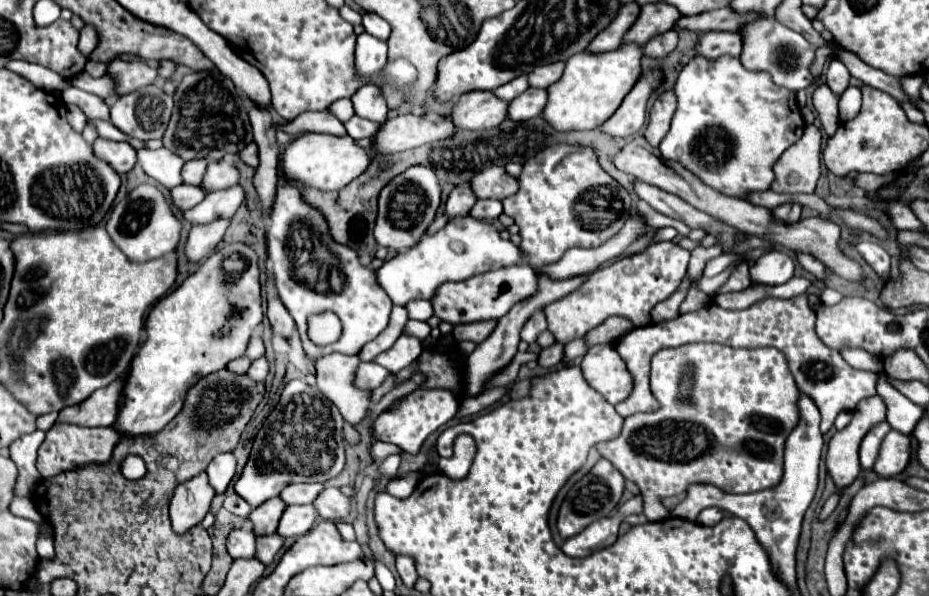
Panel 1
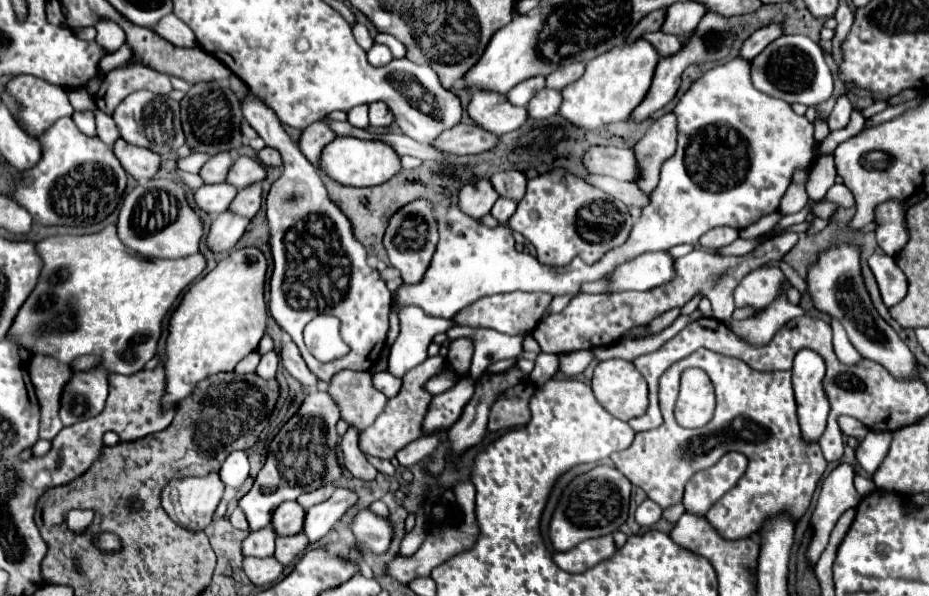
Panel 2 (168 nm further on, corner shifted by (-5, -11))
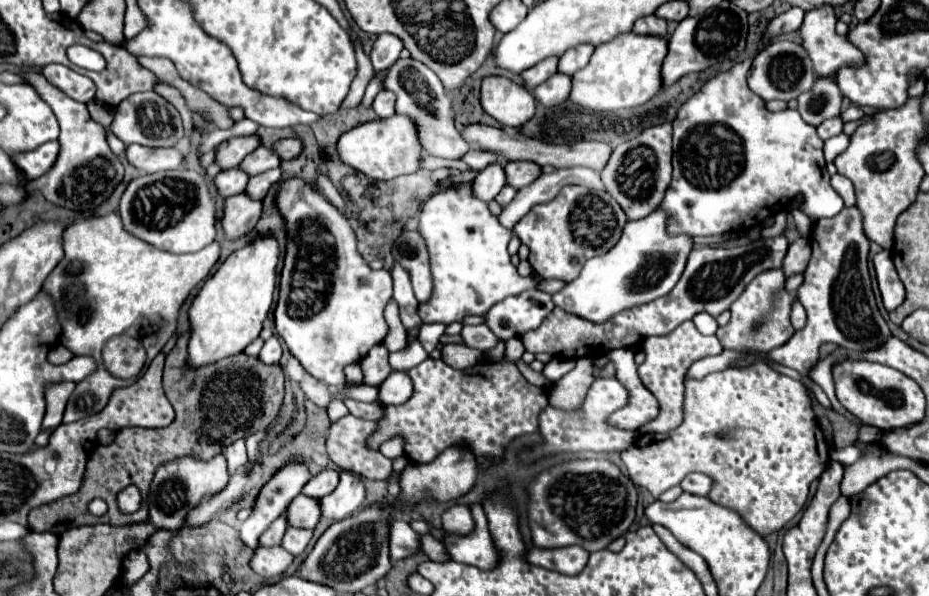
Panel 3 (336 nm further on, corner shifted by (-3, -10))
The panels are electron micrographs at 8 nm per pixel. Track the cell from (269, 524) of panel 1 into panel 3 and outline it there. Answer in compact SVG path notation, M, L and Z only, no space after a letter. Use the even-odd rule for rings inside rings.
M297 495L289 505L289 525L291 527L303 527L303 529L315 529L321 519L321 505L313 497Z

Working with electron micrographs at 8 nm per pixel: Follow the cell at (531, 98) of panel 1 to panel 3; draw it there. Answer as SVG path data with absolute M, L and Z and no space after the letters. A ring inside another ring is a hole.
M555 73L553 77L549 77L549 81L541 83L533 95L541 105L553 107L567 101L569 93L571 93L571 77L565 77L563 73Z

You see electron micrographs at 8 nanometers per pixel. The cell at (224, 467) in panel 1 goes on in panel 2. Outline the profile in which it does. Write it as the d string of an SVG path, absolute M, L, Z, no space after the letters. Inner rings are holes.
M231 452L227 456L227 460L223 462L221 470L219 470L221 482L231 488L237 490L241 488L241 484L245 482L245 478L249 476L249 462L247 462L247 454L245 452Z

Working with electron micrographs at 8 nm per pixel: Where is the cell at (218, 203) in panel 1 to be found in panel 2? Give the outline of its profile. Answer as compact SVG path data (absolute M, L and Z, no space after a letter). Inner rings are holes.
M253 184L253 186L247 186L237 192L229 210L235 210L235 214L239 214L243 218L253 218L257 214L259 206L261 206L261 184Z

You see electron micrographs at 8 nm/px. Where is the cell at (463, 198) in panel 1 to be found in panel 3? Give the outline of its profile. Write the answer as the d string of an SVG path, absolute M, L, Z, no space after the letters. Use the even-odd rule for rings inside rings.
M489 165L487 169L483 169L477 177L475 177L475 197L479 197L481 201L491 201L495 199L495 195L501 191L501 187L505 185L503 181L503 165Z

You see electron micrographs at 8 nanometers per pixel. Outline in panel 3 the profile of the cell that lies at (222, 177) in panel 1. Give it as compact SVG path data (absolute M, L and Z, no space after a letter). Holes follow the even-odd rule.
M257 147L253 153L249 153L245 157L245 161L241 163L241 167L249 173L249 175L259 175L263 171L269 171L269 169L275 169L281 165L281 159L277 157L275 149L273 147Z

